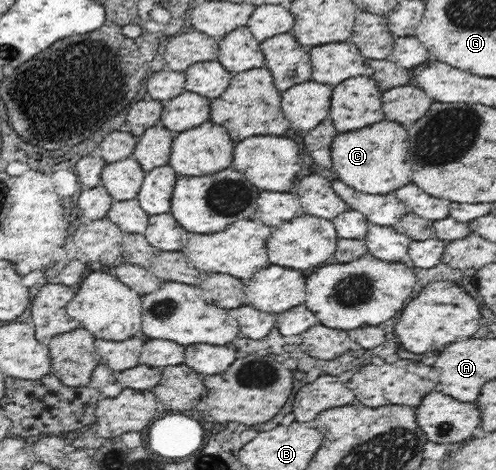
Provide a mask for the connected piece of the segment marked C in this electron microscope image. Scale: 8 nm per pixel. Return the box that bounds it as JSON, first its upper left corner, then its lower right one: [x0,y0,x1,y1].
[332,119,413,195]

